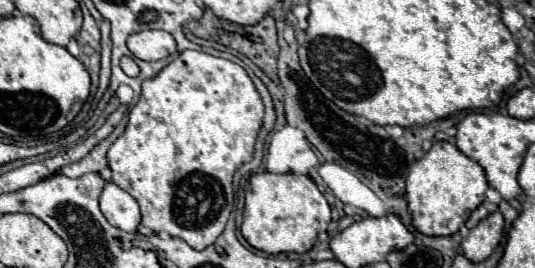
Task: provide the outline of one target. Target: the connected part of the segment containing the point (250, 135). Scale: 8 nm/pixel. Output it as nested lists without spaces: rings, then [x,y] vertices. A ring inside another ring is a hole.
[[[184,50],[154,78],[142,82],[142,94],[128,114],[128,128],[108,150],[112,182],[138,202],[144,226],[182,238],[194,250],[204,250],[216,242],[228,222],[234,206],[232,176],[238,166],[252,160],[262,118],[260,94],[242,66],[206,52]]]

